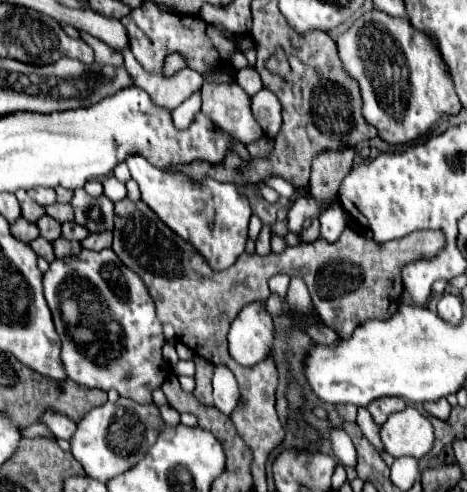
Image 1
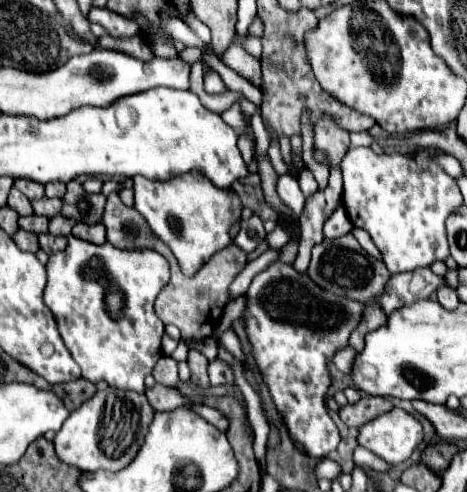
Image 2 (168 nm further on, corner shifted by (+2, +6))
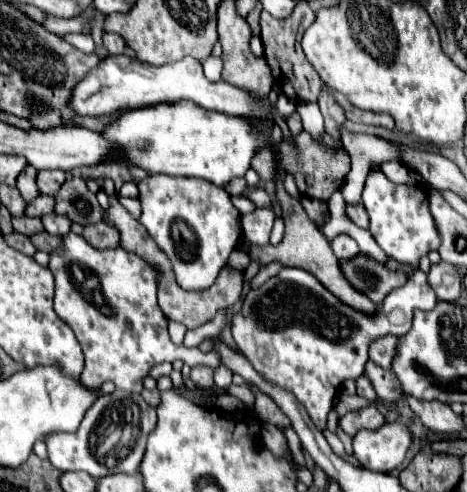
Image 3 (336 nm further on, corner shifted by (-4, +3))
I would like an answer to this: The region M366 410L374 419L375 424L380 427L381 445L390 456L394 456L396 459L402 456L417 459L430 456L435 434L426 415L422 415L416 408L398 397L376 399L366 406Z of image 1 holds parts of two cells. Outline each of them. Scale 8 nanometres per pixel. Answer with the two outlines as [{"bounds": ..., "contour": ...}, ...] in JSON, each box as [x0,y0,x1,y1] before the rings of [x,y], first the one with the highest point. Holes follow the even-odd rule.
[{"bounds":[366,397,409,427],"contour":[[[385,397],[374,400],[366,406],[366,410],[379,427],[385,423],[393,412],[400,412],[409,406],[404,400],[398,397]]]},{"bounds":[380,405,435,458],"contour":[[[411,405],[400,412],[393,412],[380,426],[381,445],[390,456],[423,458],[430,456],[435,440],[432,424]]]}]

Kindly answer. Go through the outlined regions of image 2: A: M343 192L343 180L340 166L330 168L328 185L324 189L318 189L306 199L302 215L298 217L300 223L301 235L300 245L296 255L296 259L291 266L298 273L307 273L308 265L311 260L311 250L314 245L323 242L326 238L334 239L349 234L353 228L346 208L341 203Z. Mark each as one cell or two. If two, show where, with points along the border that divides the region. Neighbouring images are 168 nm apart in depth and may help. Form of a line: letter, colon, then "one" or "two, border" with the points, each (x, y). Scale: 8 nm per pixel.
A: two, border (340, 202), (323, 222), (322, 232), (325, 238)

